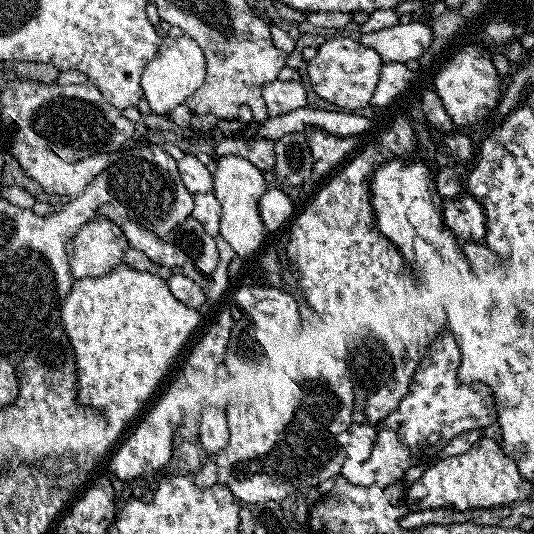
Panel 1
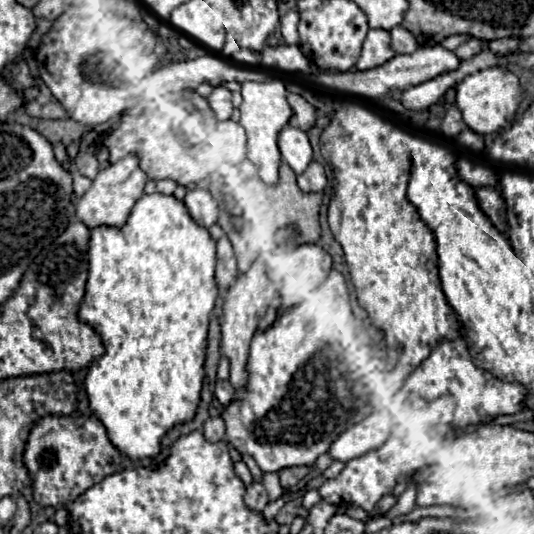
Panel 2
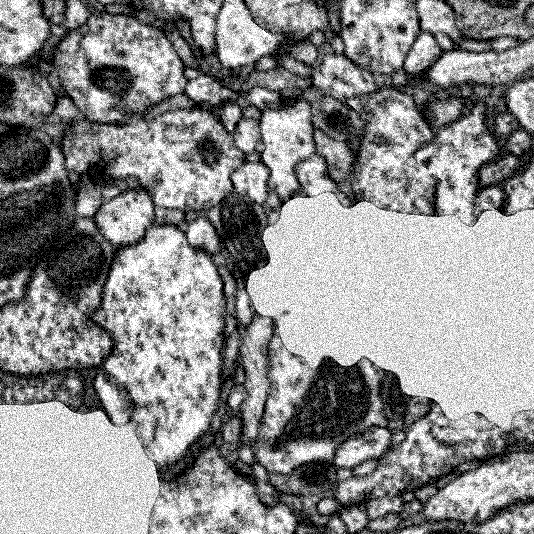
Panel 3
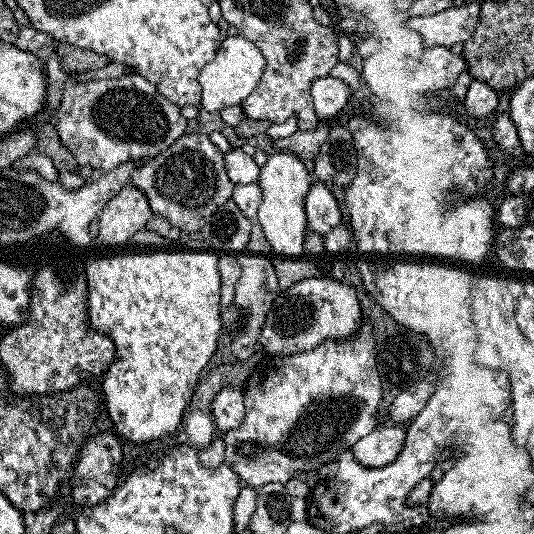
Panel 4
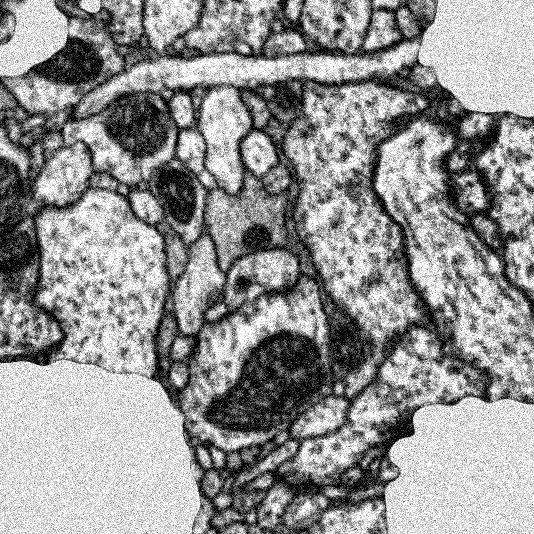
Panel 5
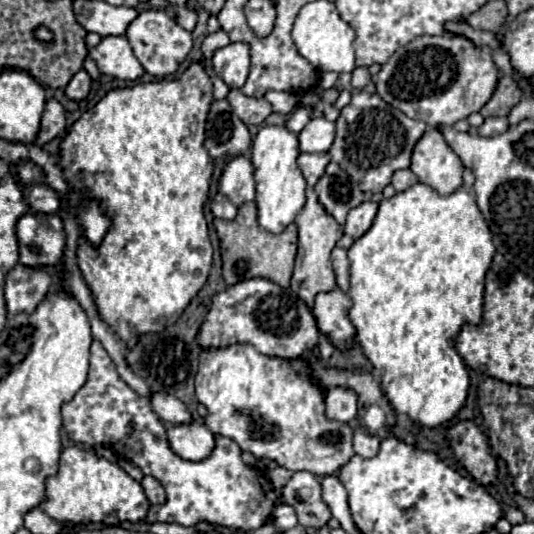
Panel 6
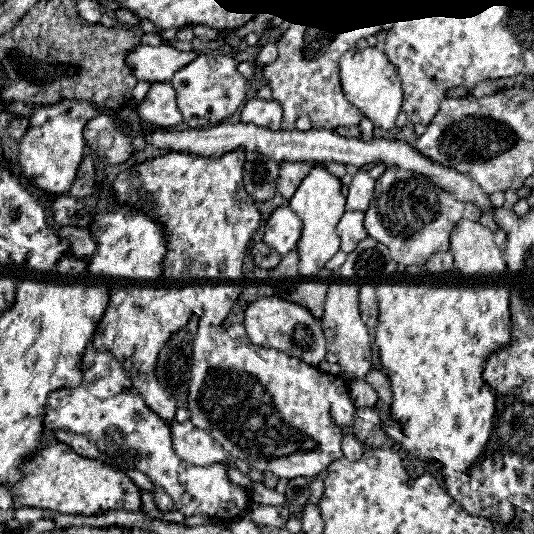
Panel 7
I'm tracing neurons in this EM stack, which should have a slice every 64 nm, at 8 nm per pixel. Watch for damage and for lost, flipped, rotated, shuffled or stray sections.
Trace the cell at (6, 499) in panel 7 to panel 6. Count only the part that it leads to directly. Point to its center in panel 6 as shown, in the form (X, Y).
(36, 522)

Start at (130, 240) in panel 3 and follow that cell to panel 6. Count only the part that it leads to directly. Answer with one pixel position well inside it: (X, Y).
(433, 164)

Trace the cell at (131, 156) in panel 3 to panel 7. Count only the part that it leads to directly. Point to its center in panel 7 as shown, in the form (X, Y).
(412, 218)

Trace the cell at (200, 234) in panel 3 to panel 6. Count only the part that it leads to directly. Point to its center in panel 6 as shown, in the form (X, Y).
(359, 220)

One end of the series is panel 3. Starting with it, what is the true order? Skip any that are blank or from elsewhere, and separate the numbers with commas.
3, 2, 5, 7, 1, 4, 6

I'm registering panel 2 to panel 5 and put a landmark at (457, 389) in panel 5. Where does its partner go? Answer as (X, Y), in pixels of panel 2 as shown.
(485, 401)

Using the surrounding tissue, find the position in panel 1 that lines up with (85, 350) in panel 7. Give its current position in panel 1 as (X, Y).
(455, 346)

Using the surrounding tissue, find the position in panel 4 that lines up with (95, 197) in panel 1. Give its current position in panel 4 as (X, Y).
(124, 173)

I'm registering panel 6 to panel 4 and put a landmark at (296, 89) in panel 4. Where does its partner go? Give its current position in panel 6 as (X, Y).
(262, 56)

